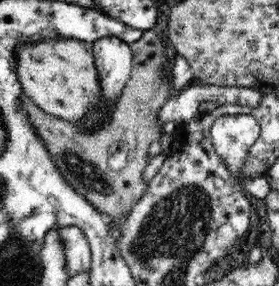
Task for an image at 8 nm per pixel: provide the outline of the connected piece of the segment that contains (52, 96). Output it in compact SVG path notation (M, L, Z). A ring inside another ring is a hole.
M45 39L39 44L20 44L17 51L17 75L22 92L30 97L45 113L70 122L81 121L101 101L101 80L97 74L92 45L78 39Z

